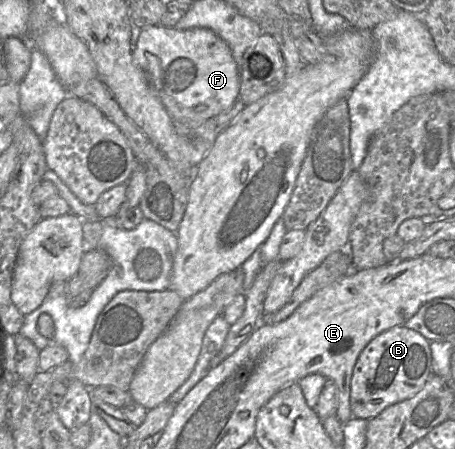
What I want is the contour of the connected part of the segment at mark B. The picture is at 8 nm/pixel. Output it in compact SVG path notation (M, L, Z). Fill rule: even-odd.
M399 325L375 336L361 351L350 382L352 416L370 419L385 408L415 396L432 372L430 342L415 330Z

